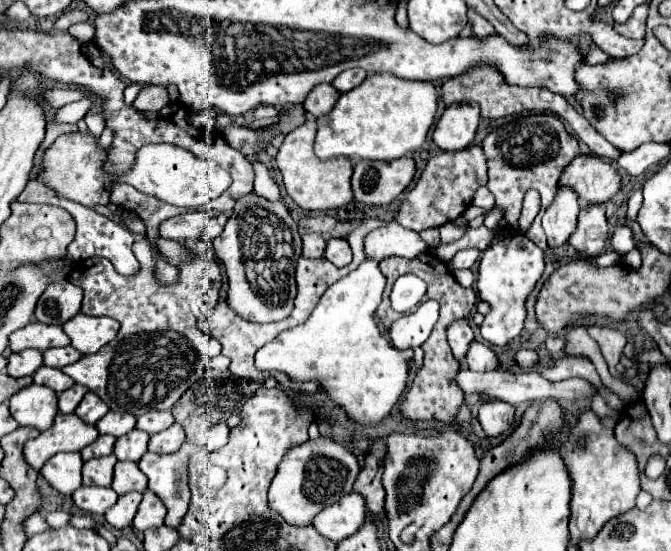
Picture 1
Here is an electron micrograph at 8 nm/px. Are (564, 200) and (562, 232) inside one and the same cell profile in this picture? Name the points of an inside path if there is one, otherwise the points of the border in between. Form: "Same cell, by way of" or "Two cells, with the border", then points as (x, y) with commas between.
Same cell, by way of (561, 216)

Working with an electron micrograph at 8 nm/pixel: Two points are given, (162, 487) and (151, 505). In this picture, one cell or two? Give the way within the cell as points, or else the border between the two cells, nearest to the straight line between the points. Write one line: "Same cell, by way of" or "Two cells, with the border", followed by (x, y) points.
Two cells, with the border (148, 488), (161, 499), (166, 507), (164, 524)

